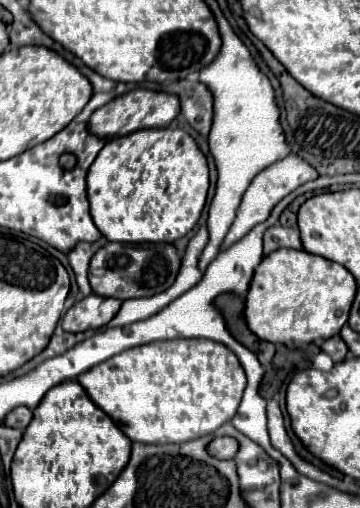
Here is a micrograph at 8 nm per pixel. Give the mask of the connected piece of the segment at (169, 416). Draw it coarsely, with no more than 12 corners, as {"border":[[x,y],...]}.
{"border":[[207,339],[139,345],[77,381],[131,441],[185,443],[247,385]]}

